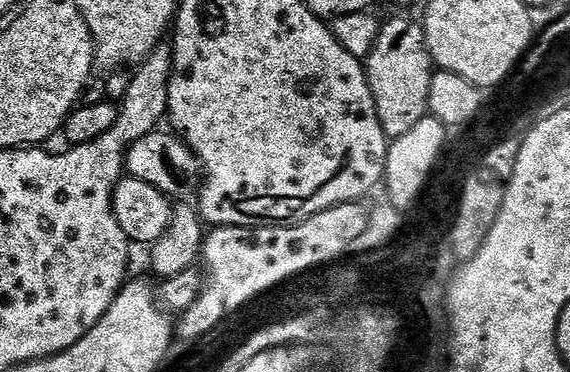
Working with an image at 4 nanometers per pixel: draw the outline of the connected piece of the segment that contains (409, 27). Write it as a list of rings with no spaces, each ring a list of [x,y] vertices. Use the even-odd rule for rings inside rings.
[[[395,17],[379,30],[379,41],[365,58],[367,82],[373,91],[373,103],[381,119],[381,127],[388,139],[406,135],[412,127],[417,127],[423,117],[428,116],[429,87],[433,76],[431,52],[427,50],[427,40],[423,26],[418,20]]]

